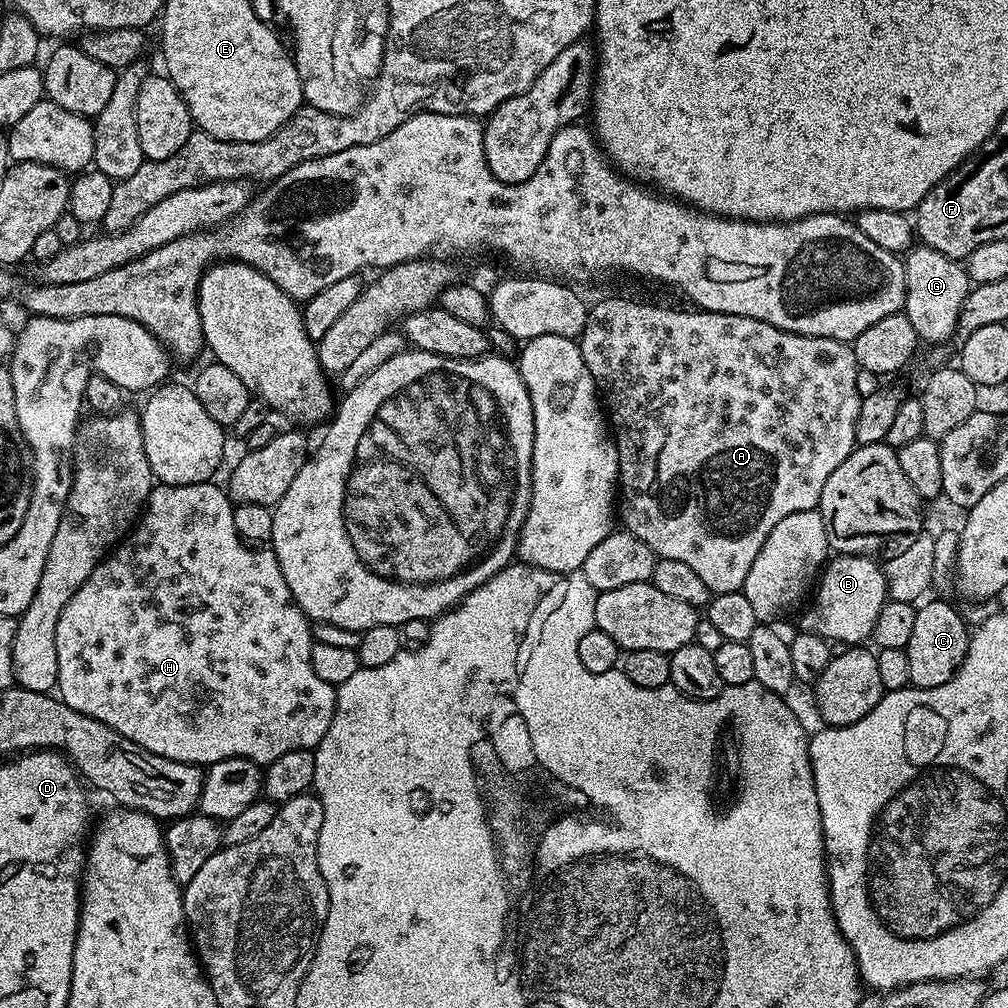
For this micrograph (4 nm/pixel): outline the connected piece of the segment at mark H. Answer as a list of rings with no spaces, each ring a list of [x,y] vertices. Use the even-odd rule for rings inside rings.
[[[216,482],[207,484],[157,483],[142,508],[142,515],[130,535],[100,561],[100,565],[82,582],[78,594],[66,602],[62,618],[58,618],[56,631],[58,642],[58,678],[56,688],[59,699],[74,710],[90,718],[98,718],[106,726],[118,730],[130,742],[150,750],[150,754],[162,754],[187,764],[207,766],[226,758],[245,756],[255,764],[267,766],[274,758],[282,758],[290,750],[315,749],[322,742],[336,709],[336,688],[330,682],[322,682],[314,674],[312,665],[312,624],[304,611],[296,605],[282,578],[282,566],[268,546],[249,546],[234,530],[234,504],[227,491]]]

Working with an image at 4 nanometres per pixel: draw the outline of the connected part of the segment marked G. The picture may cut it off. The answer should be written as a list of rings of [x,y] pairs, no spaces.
[[[913,246],[903,257],[906,274],[906,298],[902,309],[917,337],[928,344],[940,344],[956,335],[956,323],[962,310],[962,302],[968,296],[970,281],[967,267],[961,261],[946,258],[938,250]]]

